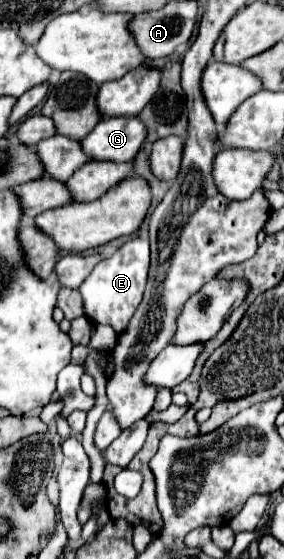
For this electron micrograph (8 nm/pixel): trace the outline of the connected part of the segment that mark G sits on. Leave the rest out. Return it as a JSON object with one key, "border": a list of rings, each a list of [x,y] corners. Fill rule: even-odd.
{"border":[[[138,116],[102,118],[80,144],[92,160],[128,162],[136,158],[148,136],[146,132],[148,130]]]}

